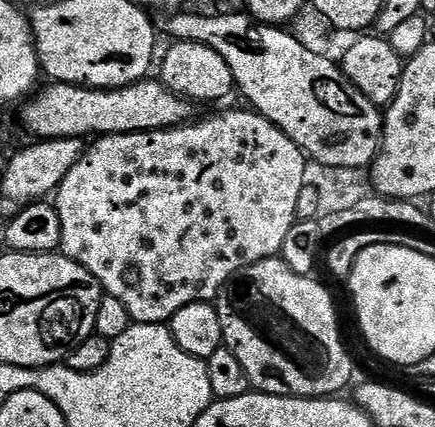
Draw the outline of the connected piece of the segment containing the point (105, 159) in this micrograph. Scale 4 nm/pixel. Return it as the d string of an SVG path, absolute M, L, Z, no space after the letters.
M234 109L231 113L220 114L219 117L206 117L203 121L195 120L193 123L175 125L172 129L99 136L95 140L98 142L83 152L76 167L72 167L68 175L64 175L52 201L60 215L61 256L72 259L80 267L88 270L102 286L105 296L120 299L120 303L124 303L128 310L131 322L139 325L166 325L174 318L176 311L180 311L180 307L188 307L188 303L201 301L213 302L222 288L240 270L281 254L284 239L297 221L296 203L299 202L300 191L308 184L306 177L308 158L302 152L302 148L292 139L288 139L288 135L284 135L284 131L277 129L268 118L257 111L246 109Z

